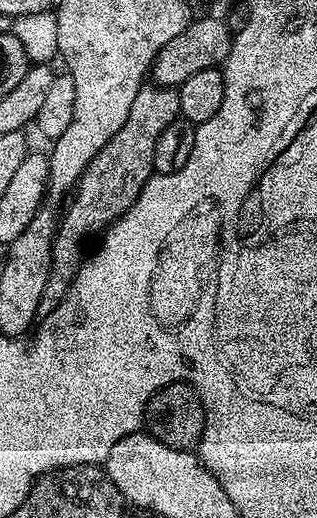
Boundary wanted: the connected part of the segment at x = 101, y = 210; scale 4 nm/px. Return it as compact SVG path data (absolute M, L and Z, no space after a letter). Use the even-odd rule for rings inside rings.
M157 84L142 85L140 92L136 92L136 100L132 100L128 120L124 120L120 132L116 132L116 136L112 136L112 140L108 140L108 144L104 144L100 152L96 152L96 156L82 173L82 179L78 181L69 199L70 207L68 202L66 214L64 210L58 230L54 233L48 284L44 284L40 304L36 304L39 319L47 318L61 304L96 240L101 239L110 225L124 216L124 212L128 212L128 208L132 208L132 204L140 196L144 184L154 174L156 140L160 132L168 128L168 124L179 121L179 108L177 89Z

